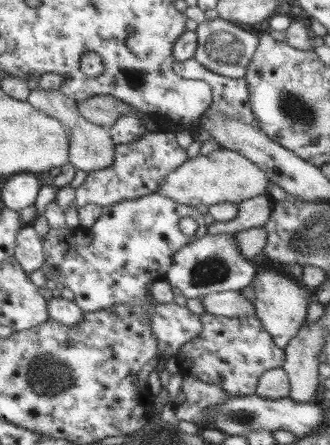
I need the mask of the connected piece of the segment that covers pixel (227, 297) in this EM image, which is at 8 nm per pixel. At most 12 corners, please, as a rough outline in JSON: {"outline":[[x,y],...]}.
{"outline":[[242,292],[200,298],[207,313],[223,317],[256,314]]}

